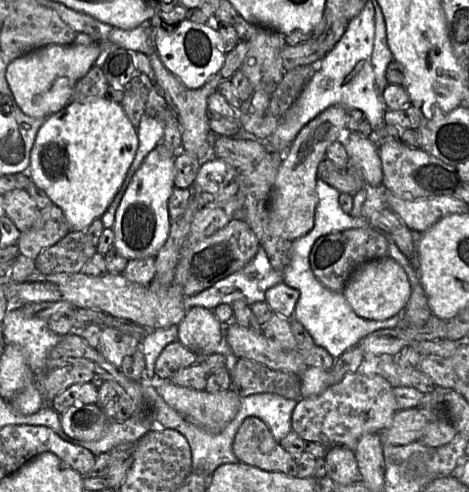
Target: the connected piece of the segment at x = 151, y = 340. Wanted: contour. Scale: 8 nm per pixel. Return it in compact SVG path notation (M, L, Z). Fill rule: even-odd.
M178 325L148 331L140 343L145 359L144 378L155 376L155 363L162 350L170 343L178 340Z

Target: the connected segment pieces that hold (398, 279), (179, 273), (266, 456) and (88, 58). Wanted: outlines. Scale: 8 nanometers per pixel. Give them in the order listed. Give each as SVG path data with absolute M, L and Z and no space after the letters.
M386 256L365 262L357 267L348 279L343 294L359 317L369 320L384 320L404 309L411 289L405 270L390 256Z
M232 219L212 235L184 247L176 267L175 280L185 297L193 296L243 269L259 248L259 241L249 225L244 220Z
M258 417L245 418L232 449L240 462L265 471L297 476L297 460L275 440L268 425Z
M52 44L15 60L6 69L6 80L16 103L28 116L47 118L63 109L71 100L77 82L88 72L102 53L102 44Z

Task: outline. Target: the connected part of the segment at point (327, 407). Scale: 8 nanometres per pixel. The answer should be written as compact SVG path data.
M349 374L321 394L298 400L291 417L292 430L305 441L318 442L327 448L344 446L354 451L362 436L382 432L399 411L393 389L380 374Z

